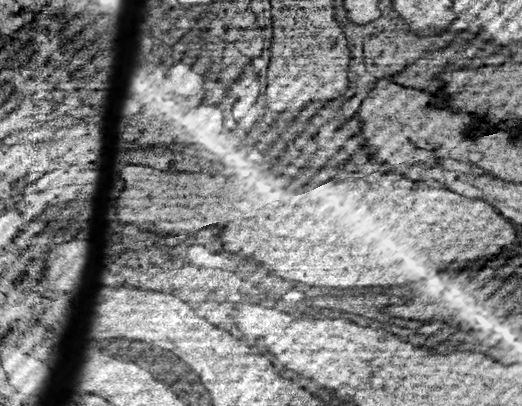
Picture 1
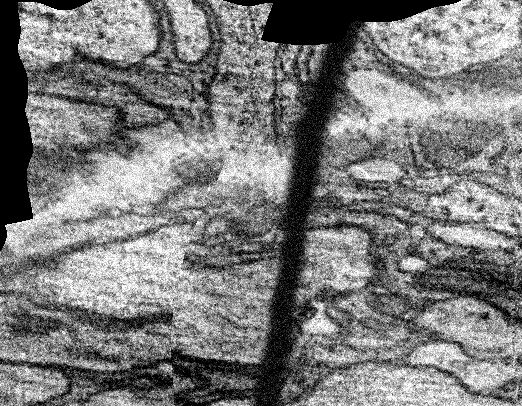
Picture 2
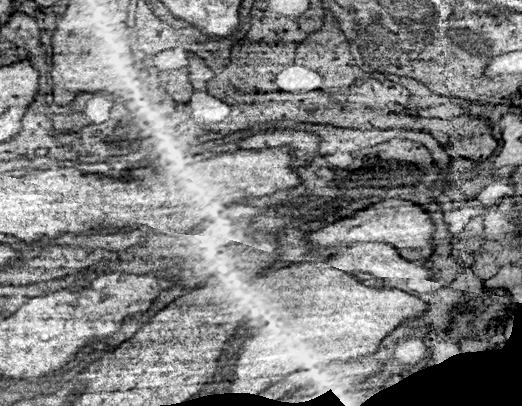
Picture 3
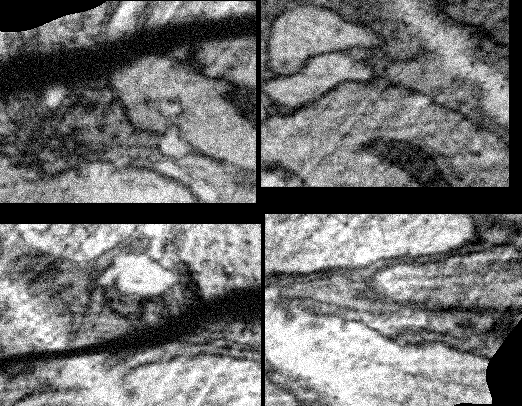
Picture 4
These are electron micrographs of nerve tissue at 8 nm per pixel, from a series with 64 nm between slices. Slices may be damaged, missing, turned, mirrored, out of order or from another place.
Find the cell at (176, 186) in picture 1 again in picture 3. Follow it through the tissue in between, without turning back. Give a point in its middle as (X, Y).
(26, 197)

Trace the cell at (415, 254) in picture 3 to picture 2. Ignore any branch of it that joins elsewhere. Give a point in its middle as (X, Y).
(480, 329)

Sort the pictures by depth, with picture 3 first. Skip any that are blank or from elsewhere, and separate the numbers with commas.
3, 4, 1, 2

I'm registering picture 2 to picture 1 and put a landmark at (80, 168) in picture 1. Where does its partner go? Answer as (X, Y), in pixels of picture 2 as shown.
(466, 226)

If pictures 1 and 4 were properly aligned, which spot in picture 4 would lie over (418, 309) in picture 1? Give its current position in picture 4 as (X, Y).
(374, 293)

